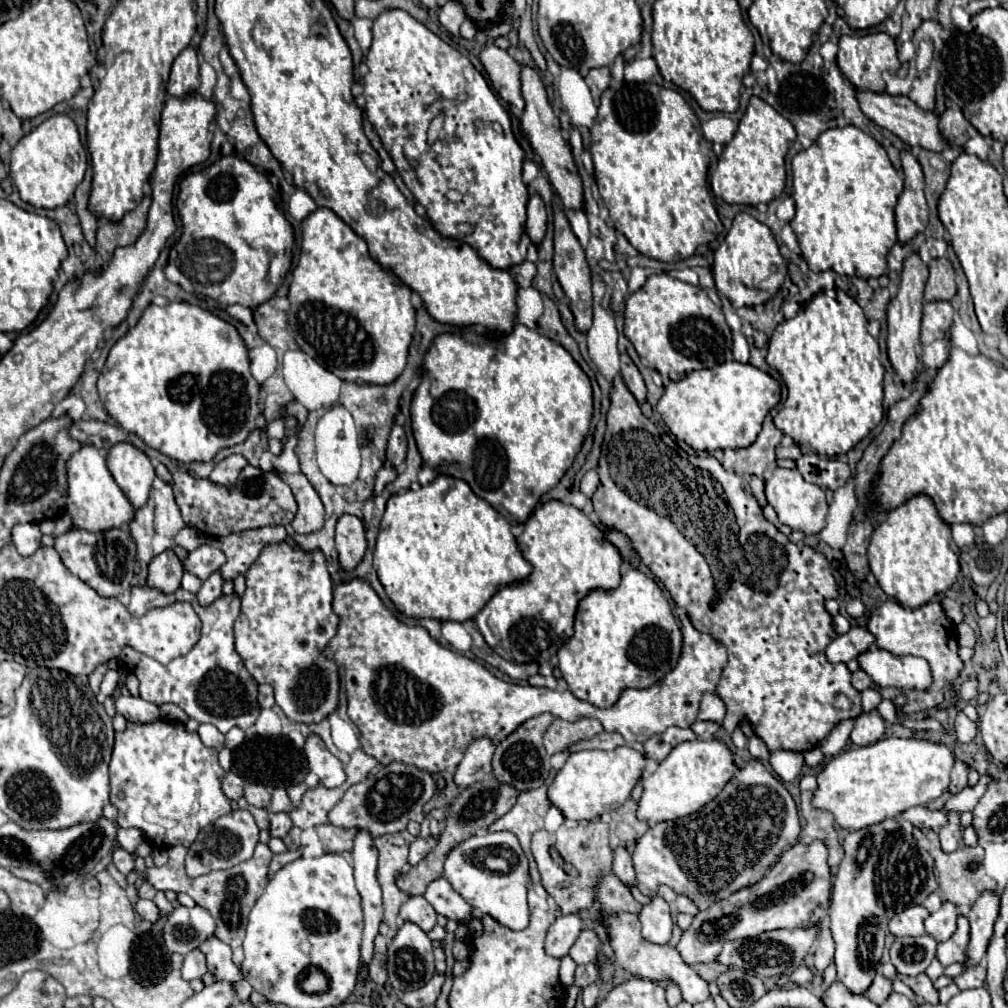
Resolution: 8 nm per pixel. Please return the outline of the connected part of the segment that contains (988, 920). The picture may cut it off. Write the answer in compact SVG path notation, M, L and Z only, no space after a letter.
M984 891L972 905L972 911L968 915L972 931L970 931L966 967L980 963L982 957L986 955L986 947L992 939L998 913L1000 913L1000 893L998 891Z

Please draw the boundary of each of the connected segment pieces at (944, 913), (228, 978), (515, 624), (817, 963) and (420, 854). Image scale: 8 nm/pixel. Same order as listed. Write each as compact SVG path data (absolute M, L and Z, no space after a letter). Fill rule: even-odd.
M944 903L936 913L932 913L926 919L926 933L930 937L934 937L936 943L948 941L952 937L952 933L956 931L956 917L958 917L956 905Z
M208 939L208 943L204 943L204 947L200 947L200 951L206 955L208 973L214 975L216 981L232 983L236 1001L248 1001L252 987L244 979L240 967L234 965L232 949L226 943L220 943L220 939Z
M548 501L538 507L524 525L518 537L518 547L526 561L532 565L532 573L526 581L500 589L486 607L476 615L476 625L486 643L504 659L514 663L548 663L556 657L560 645L574 633L574 613L580 595L586 597L594 589L616 589L620 585L620 551L606 539L604 531L596 527L580 509L564 505L562 501Z
M824 923L822 931L820 931L820 937L818 937L816 953L814 953L814 967L818 969L820 975L822 975L824 969L832 963L832 957L834 957L834 943L832 943L832 935L830 935L828 925Z
M416 837L416 841L410 845L410 857L408 857L408 863L410 863L410 865L420 863L420 861L430 853L430 849L436 847L436 843L438 843L438 841L436 841L434 837L428 837L428 839Z

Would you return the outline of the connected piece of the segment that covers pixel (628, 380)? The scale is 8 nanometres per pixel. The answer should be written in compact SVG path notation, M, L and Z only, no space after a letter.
M628 353L620 355L620 373L622 373L622 379L624 379L626 387L636 397L636 401L644 403L646 401L646 385L644 385L644 379L642 379L638 367L628 357Z

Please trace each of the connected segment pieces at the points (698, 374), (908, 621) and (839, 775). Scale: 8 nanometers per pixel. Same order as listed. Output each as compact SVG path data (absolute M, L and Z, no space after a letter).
M728 361L714 369L692 371L680 381L670 381L658 401L658 413L666 427L694 451L750 447L768 411L780 401L780 383L750 363Z
M886 601L880 607L876 607L870 615L868 621L868 631L872 631L872 635L876 635L876 645L880 649L892 651L894 655L916 655L916 657L924 657L930 667L932 667L932 675L936 679L936 683L932 685L932 691L900 691L900 689L880 689L876 687L882 697L894 699L898 693L904 693L908 697L908 703L904 705L902 713L914 713L914 711L926 711L930 707L936 707L938 703L944 701L942 693L944 689L950 687L950 681L954 681L962 669L962 659L958 657L958 641L956 641L956 625L944 615L940 603L930 601L918 609L910 609L904 607L896 601Z
M888 737L866 747L852 747L822 767L812 803L818 809L830 811L840 827L858 831L884 819L896 819L910 807L928 805L938 799L950 783L954 759L954 753L946 745L914 737Z

